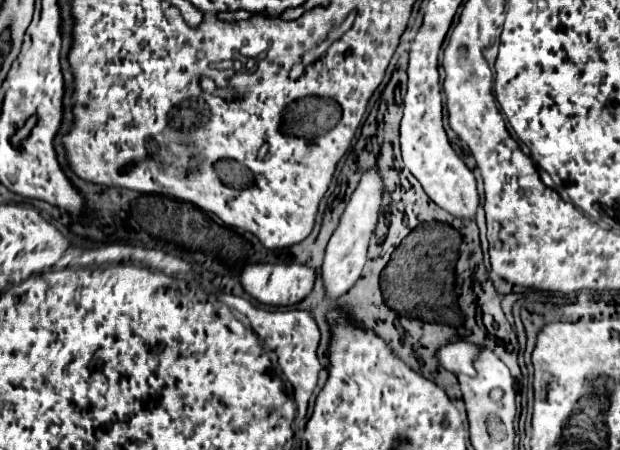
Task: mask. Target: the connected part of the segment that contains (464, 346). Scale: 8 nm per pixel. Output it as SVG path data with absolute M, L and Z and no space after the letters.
M456 341L456 343L450 343L450 345L444 345L436 357L440 361L440 365L444 369L448 369L450 373L458 375L458 373L464 373L464 375L470 375L474 377L476 371L474 371L474 365L472 361L476 359L476 353L480 349L474 345L474 343L466 343L466 341Z

